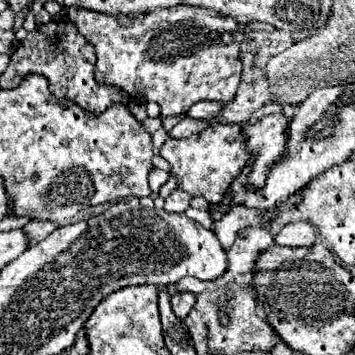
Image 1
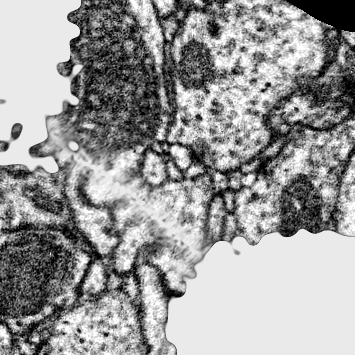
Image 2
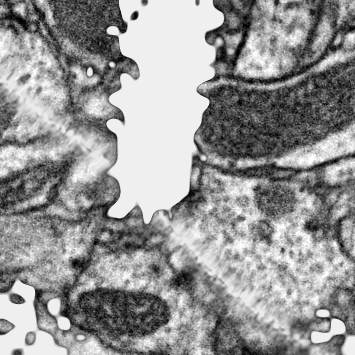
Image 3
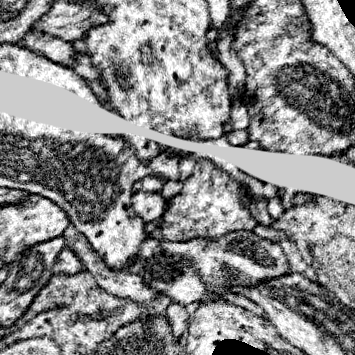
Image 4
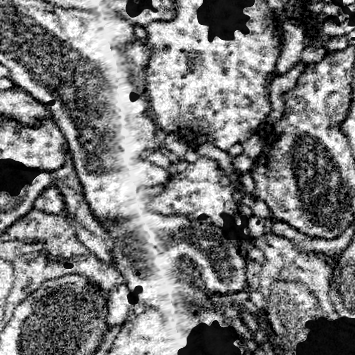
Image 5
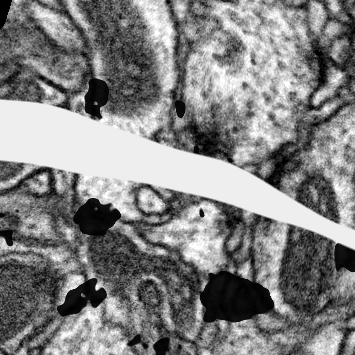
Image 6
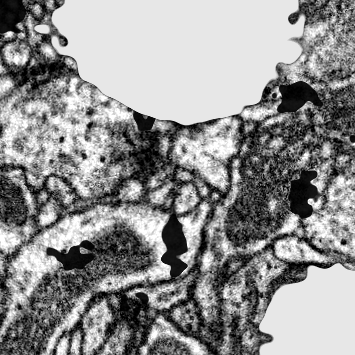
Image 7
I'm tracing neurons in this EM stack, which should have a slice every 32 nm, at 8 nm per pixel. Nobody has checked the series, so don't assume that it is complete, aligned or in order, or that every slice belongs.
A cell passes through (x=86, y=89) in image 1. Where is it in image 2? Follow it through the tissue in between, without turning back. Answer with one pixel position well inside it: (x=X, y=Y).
(x=351, y=85)

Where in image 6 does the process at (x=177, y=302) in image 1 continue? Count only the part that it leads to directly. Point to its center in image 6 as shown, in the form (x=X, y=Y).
(x=37, y=184)

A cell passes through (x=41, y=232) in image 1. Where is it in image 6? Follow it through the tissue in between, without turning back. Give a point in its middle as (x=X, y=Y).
(x=193, y=28)

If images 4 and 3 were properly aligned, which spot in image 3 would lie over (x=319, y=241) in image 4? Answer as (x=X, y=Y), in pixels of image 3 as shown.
(x=49, y=242)

